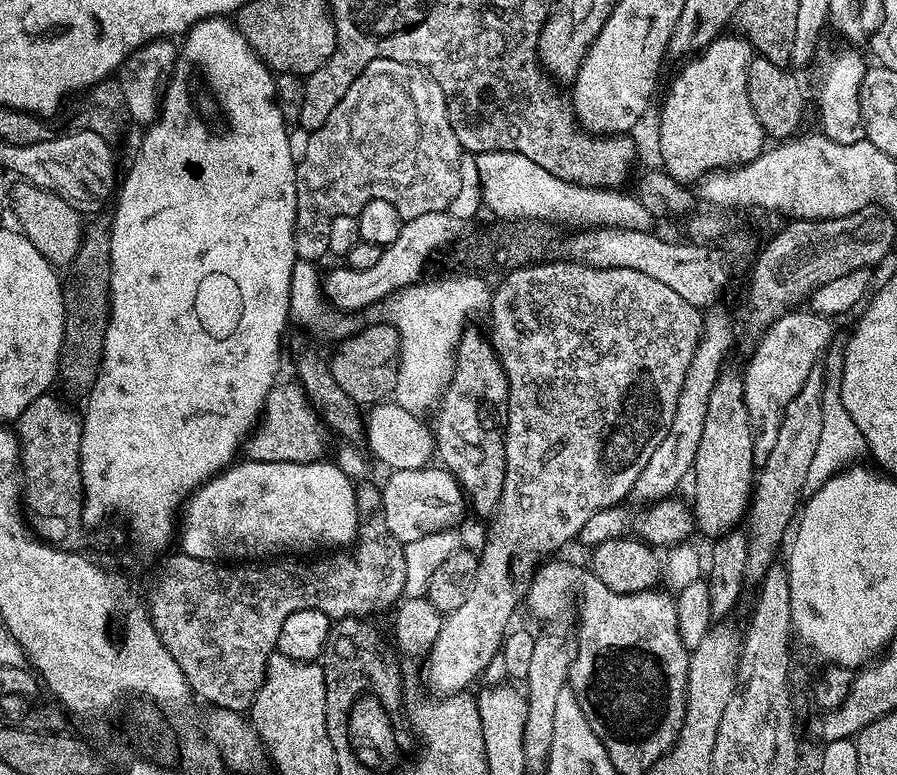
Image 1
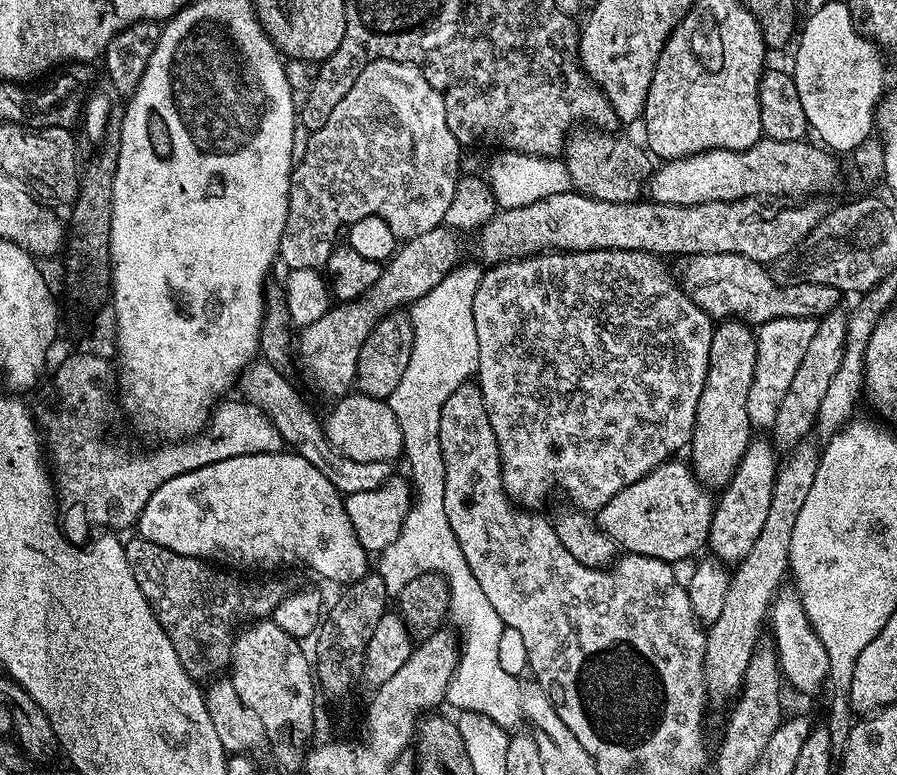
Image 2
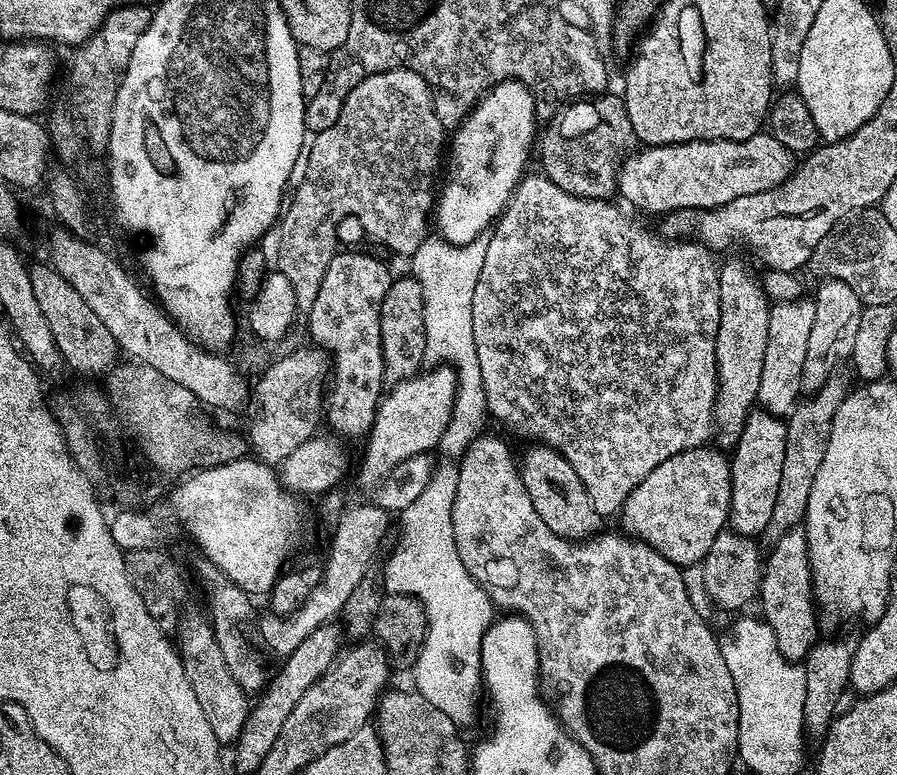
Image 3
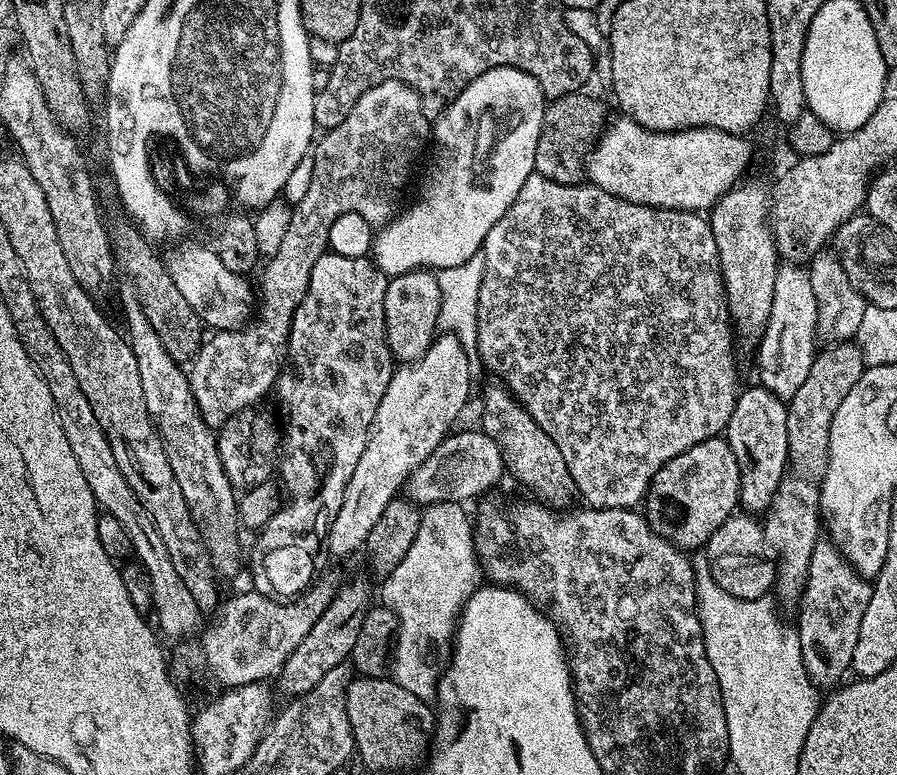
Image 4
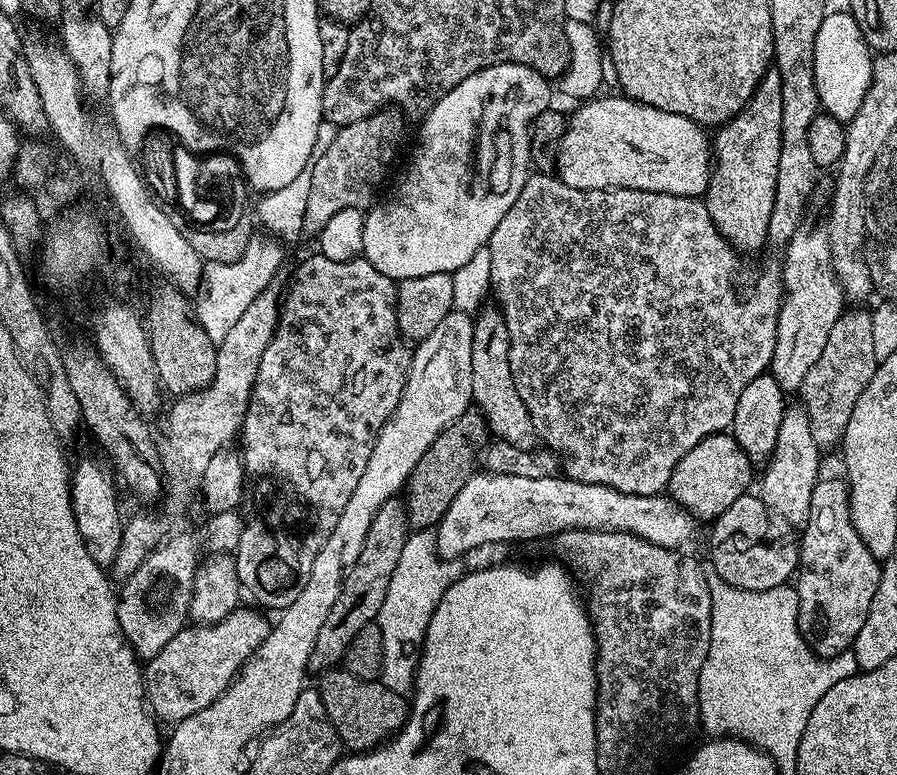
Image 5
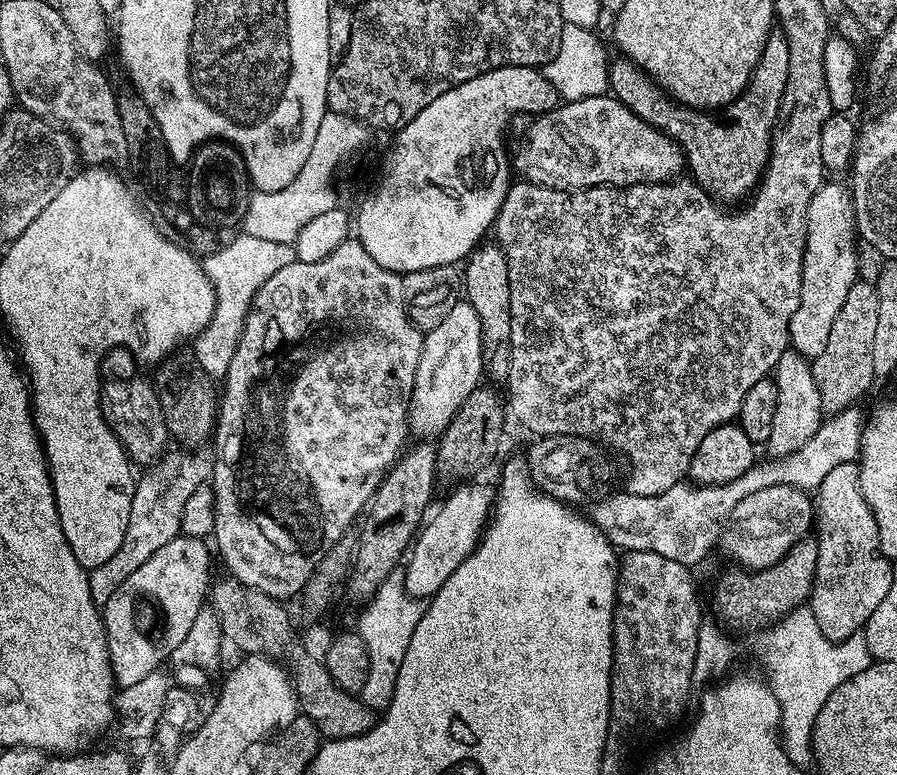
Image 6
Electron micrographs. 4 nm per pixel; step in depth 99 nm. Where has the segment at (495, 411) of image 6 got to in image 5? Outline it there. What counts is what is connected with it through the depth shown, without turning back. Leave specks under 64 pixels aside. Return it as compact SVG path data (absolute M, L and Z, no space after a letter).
M474 406L469 407L468 411L461 414L450 426L446 426L446 430L438 434L438 438L434 438L430 450L426 450L418 466L414 466L406 485L409 529L435 529L446 514L450 502L454 502L454 494L458 494L458 490L462 490L464 483L474 474L472 463L475 460L477 463L482 446L487 445L489 440L488 423Z

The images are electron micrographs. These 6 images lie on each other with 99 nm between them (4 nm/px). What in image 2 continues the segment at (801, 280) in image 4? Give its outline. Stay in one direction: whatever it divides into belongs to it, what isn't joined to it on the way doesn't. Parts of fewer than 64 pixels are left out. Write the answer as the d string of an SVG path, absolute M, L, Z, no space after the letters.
M778 318L759 325L756 332L756 361L754 362L754 382L750 384L750 398L746 398L746 414L750 414L753 429L771 430L774 418L778 418L778 406L790 390L790 381L810 347L814 338L816 320L810 318Z

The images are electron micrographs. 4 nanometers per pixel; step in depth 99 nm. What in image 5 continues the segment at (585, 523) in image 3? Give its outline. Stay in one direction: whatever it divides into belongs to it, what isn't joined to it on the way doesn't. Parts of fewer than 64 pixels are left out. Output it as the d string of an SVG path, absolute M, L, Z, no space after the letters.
M485 303L475 313L474 342L470 346L470 386L472 387L472 404L484 416L488 431L496 440L510 442L522 450L537 447L538 437L534 430L534 418L514 386L514 374L510 370L510 332L506 330L506 318L495 303Z

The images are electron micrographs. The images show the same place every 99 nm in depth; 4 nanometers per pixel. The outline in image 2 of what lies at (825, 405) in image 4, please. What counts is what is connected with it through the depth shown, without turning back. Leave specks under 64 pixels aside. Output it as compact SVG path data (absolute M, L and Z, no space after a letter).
M812 442L800 444L783 457L776 470L774 494L770 498L770 511L766 513L766 522L762 534L754 541L750 554L735 565L731 573L726 603L718 622L714 622L706 632L706 658L704 659L704 684L708 688L708 698L713 705L723 700L731 701L739 693L744 675L750 666L750 658L758 650L760 627L765 627L770 616L770 605L776 592L785 581L789 571L790 538L794 538L794 526L802 505L806 503L814 474L818 474L818 462L821 449L815 448Z

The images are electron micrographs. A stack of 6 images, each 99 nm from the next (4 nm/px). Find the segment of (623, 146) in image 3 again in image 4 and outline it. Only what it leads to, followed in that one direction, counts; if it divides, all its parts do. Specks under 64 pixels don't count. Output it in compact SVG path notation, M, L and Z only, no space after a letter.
M585 91L551 99L546 105L535 151L535 173L563 185L581 183L586 176L586 157L608 122L605 104Z

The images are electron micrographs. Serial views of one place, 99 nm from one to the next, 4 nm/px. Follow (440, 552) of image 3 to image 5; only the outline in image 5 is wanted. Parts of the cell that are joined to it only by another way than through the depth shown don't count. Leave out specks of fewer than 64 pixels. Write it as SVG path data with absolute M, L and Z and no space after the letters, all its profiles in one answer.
M416 530L409 535L398 557L398 566L390 574L390 587L386 589L386 602L378 617L382 634L382 666L379 683L401 694L413 691L424 637L428 635L428 623L446 590L460 579L462 568L452 558L442 558L436 550L436 533L432 530Z

